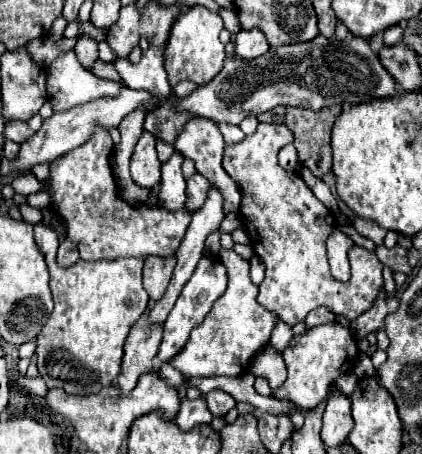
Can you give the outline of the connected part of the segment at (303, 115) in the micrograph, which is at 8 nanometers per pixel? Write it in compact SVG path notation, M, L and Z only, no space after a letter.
M340 105L324 107L320 111L308 111L298 107L290 107L286 111L284 125L294 133L298 159L316 177L324 177L332 169L330 131L340 111Z

